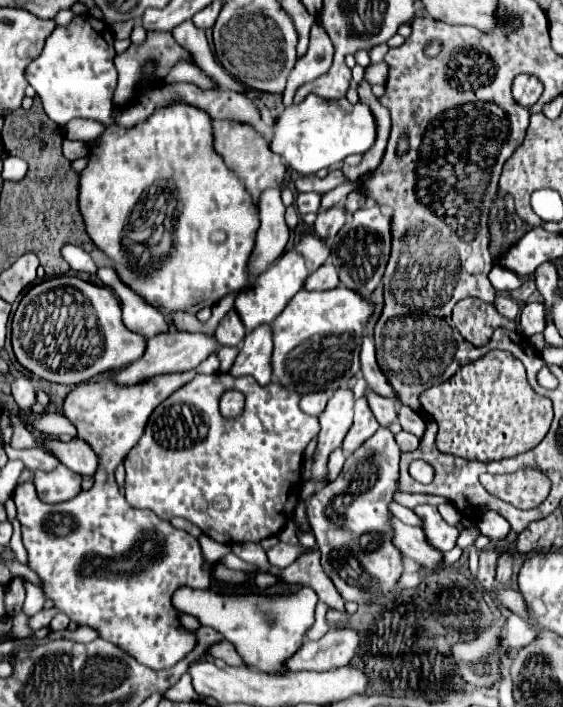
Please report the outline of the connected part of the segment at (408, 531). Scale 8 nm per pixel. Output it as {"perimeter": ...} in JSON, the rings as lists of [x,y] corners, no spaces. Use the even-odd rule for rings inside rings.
{"perimeter":[[[394,516],[390,518],[390,526],[392,526],[392,544],[400,550],[404,558],[414,560],[428,570],[438,566],[442,554],[436,552],[434,548],[428,548],[424,532],[420,532],[418,526],[408,526]]]}

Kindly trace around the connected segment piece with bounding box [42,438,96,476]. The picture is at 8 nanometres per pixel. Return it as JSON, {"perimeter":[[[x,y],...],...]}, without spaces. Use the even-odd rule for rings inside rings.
{"perimeter":[[[74,438],[68,444],[60,440],[42,440],[42,442],[72,472],[78,472],[82,476],[92,476],[92,472],[96,472],[96,454],[92,452],[92,448],[88,448],[88,444]]]}

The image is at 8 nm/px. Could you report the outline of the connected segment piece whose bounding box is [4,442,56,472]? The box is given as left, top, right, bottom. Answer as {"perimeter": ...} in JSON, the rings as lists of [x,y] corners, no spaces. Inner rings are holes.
{"perimeter":[[[4,442],[4,450],[6,450],[8,458],[22,460],[32,472],[36,472],[36,470],[50,472],[52,468],[56,468],[56,458],[44,454],[42,450],[16,450],[10,446],[10,442]]]}

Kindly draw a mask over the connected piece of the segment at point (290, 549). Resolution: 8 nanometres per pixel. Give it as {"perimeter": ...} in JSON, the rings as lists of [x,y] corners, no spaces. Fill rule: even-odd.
{"perimeter":[[[278,542],[274,548],[268,548],[266,550],[266,556],[268,556],[268,562],[272,566],[278,566],[278,568],[286,568],[290,566],[302,552],[304,548],[302,546],[290,546],[290,544],[284,544],[284,542]]]}

